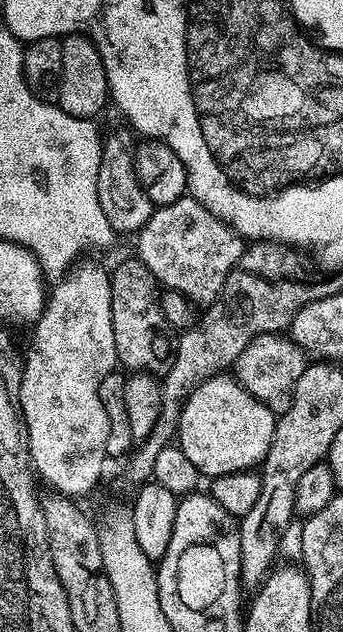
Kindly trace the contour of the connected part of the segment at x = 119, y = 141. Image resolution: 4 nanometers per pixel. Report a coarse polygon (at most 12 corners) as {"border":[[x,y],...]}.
{"border":[[129,126],[102,141],[98,196],[115,232],[154,215]]}

